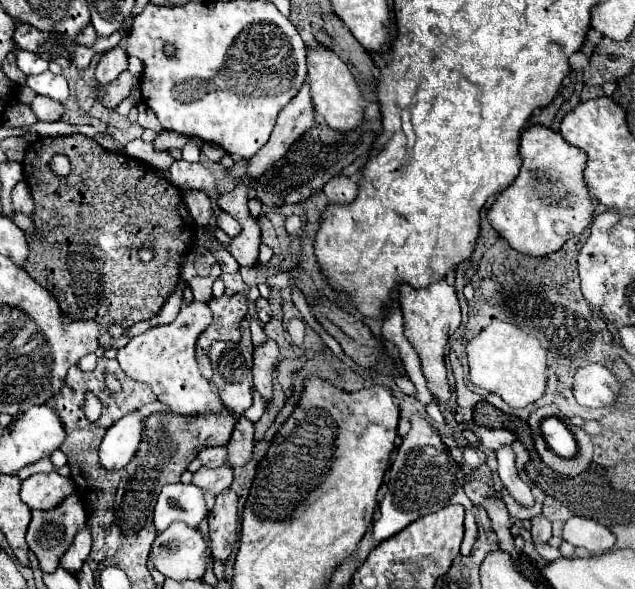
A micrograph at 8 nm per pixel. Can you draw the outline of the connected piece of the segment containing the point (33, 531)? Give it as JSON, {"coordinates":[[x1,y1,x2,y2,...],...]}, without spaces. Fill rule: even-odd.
{"coordinates":[[77,495,67,497,53,511,33,511,33,519,27,529,27,543,29,543,29,549,37,555,39,569,43,573,55,573,55,569,59,567,59,559,65,555,65,551,71,547,75,535,83,527,85,527,85,511,83,511,83,503]]}

